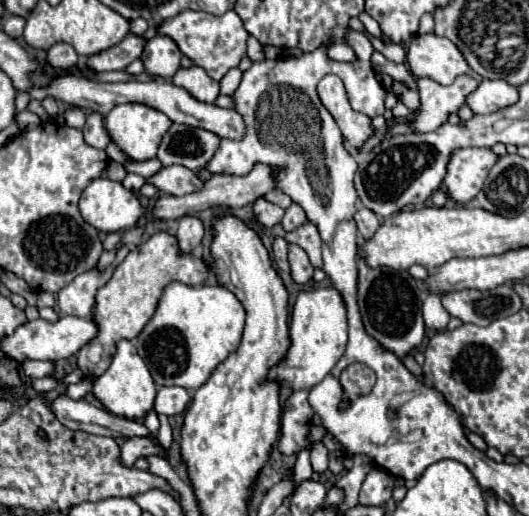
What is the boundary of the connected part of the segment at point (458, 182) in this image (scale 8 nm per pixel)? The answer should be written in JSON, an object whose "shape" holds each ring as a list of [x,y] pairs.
{"shape":[[[458,149],[448,165],[448,173],[444,179],[446,195],[460,207],[466,207],[470,199],[478,195],[482,189],[490,169],[498,157],[492,153],[492,149]]]}

